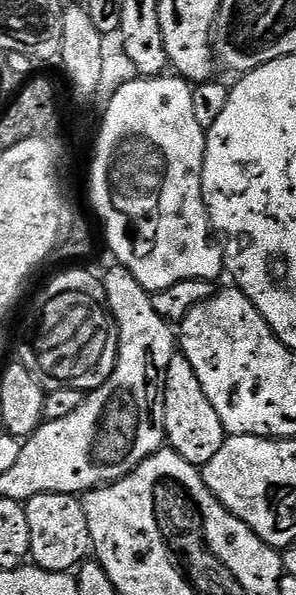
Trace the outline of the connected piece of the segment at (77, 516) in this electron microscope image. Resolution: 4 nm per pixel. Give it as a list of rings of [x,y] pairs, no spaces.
[[[42,494],[33,496],[25,503],[25,516],[29,520],[29,544],[31,545],[30,561],[43,570],[65,574],[88,561],[92,553],[89,524],[85,520],[85,508],[82,501],[74,494]]]

